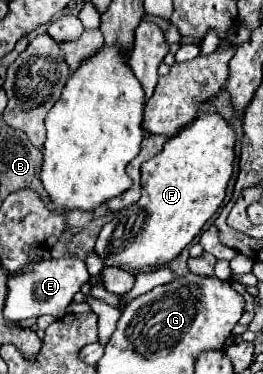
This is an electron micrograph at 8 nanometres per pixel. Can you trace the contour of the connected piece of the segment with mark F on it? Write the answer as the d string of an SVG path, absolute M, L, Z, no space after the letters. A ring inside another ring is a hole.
M201 111L201 115L197 115L197 119L189 123L189 127L183 127L177 135L169 137L161 153L141 165L141 185L143 185L141 199L135 205L117 213L117 219L101 229L99 239L95 243L95 253L105 261L105 265L143 271L161 267L171 259L175 259L195 239L195 235L203 229L203 225L215 215L215 211L223 203L229 179L233 175L235 141L237 133L233 131L231 123L217 111L211 113Z

